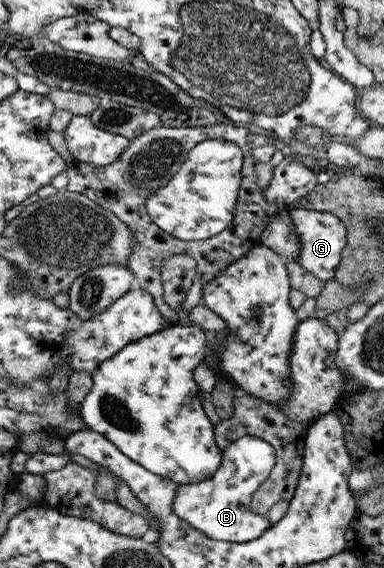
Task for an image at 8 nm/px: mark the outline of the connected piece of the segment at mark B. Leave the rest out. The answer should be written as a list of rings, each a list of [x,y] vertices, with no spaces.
[[[243,436],[226,447],[222,465],[212,479],[202,483],[178,485],[174,497],[174,512],[186,520],[193,528],[204,532],[209,538],[224,542],[245,543],[257,540],[270,528],[270,521],[261,514],[250,510],[250,501],[254,493],[269,479],[276,464],[276,453],[273,445],[265,440]]]

